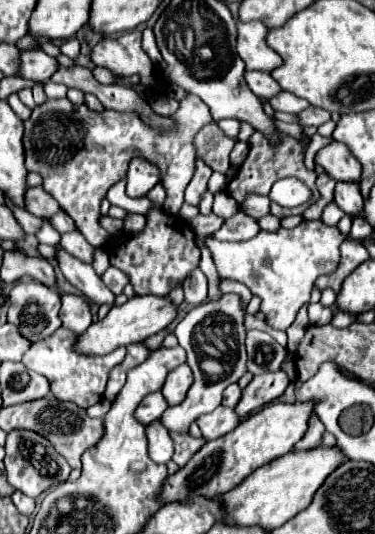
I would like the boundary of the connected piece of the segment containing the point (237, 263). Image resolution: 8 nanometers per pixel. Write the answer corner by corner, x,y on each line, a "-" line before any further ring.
303,219
298,227
280,227
274,233
260,231
254,239
238,243
226,243
208,237
206,245
216,259
216,269
220,277
244,283
254,295
262,299
262,313
266,315
266,321
270,321
270,327
286,331
294,321
298,309
310,301
314,281
322,273
332,273
336,269
340,257
338,247
342,241
344,235
336,227
324,225
320,219

